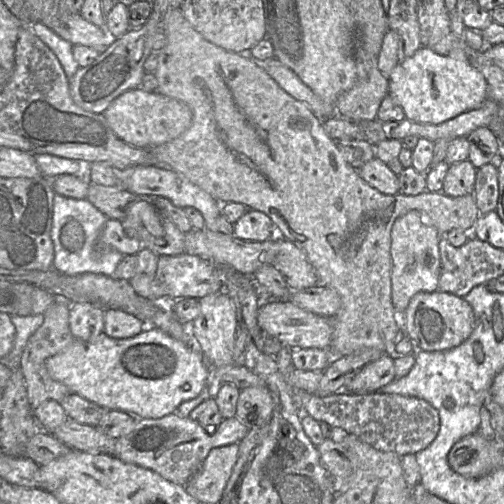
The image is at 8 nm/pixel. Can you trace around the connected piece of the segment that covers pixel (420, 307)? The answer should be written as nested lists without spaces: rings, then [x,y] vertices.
[[[439,290],[415,294],[399,318],[402,333],[413,341],[416,350],[442,351],[457,347],[471,335],[475,327],[471,305],[463,297]]]

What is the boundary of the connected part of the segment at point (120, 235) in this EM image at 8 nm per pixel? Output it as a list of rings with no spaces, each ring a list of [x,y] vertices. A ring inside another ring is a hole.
[[[108,219],[94,246],[98,255],[118,251],[123,255],[136,255],[142,250],[141,243],[126,235],[122,221]]]

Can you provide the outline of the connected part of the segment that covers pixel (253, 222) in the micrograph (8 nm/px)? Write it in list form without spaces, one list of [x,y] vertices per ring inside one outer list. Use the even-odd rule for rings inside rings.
[[[247,210],[235,224],[233,235],[245,241],[264,242],[276,236],[276,226],[263,212]]]

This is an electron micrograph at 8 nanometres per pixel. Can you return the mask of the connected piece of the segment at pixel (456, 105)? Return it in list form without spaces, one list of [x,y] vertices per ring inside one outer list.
[[[426,46],[420,47],[413,56],[406,58],[404,61],[399,62],[394,69],[391,71],[390,75],[388,76],[388,84],[389,84],[389,90],[388,95],[390,95],[395,102],[403,109],[405,118],[416,122],[420,124],[433,124],[433,125],[439,125],[443,122],[446,122],[448,120],[451,120],[458,115],[480,108],[482,104],[488,99],[487,97],[487,82],[485,80],[485,77],[483,74],[476,69],[468,60],[466,54],[463,50],[453,50],[449,55],[447,56],[441,56],[434,52],[431,48],[428,48]]]

